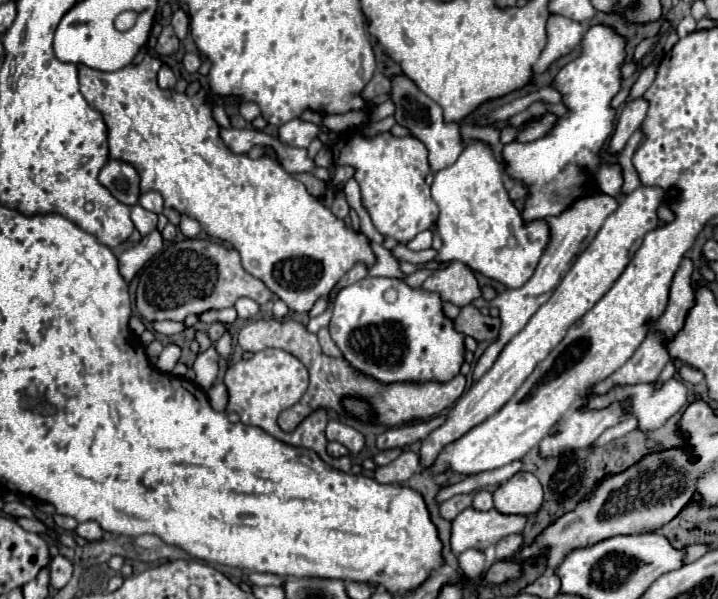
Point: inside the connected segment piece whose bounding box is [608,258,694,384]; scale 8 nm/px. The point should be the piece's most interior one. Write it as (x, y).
(647, 363)

